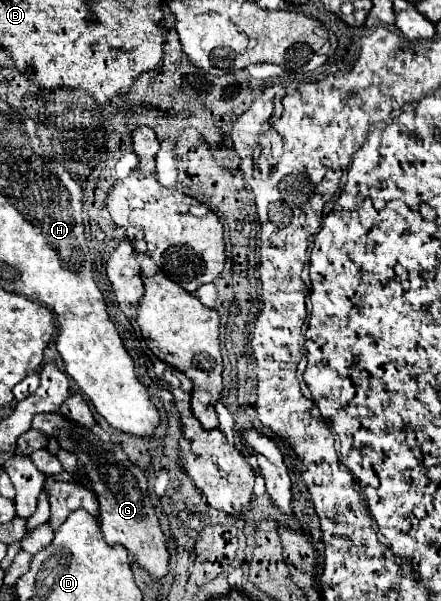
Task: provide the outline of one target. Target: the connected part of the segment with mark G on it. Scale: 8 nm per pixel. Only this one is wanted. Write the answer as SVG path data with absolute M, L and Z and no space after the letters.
M60 412L36 414L32 420L32 428L40 430L48 438L54 438L62 450L74 452L78 462L84 464L84 472L90 480L90 488L98 498L100 526L104 540L108 544L122 544L124 548L128 548L134 560L138 560L138 564L146 568L154 580L164 578L168 574L170 554L166 550L166 538L160 530L156 510L150 502L148 480L144 472L134 462L130 462L122 446L116 442L102 442L90 428L84 428L64 418Z

